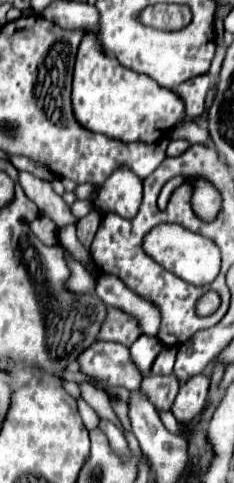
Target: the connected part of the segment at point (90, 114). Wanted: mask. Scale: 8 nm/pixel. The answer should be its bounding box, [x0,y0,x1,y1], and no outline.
[72,34,184,142]

